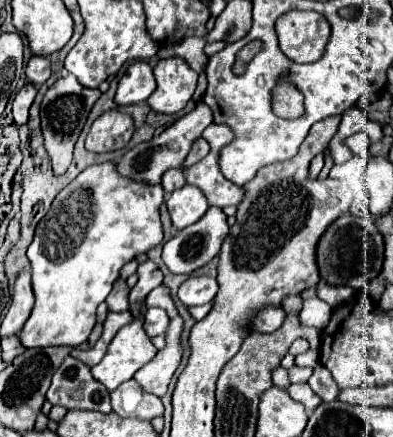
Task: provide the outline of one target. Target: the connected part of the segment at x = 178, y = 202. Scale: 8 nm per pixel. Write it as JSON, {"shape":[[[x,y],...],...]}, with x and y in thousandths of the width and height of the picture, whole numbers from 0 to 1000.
{"shape":[[[468,423],[463,432],[443,437],[422,455],[422,469],[427,469],[433,497],[438,497],[438,515],[453,529],[499,510],[524,487],[524,478],[534,474],[519,442],[494,423]]]}

